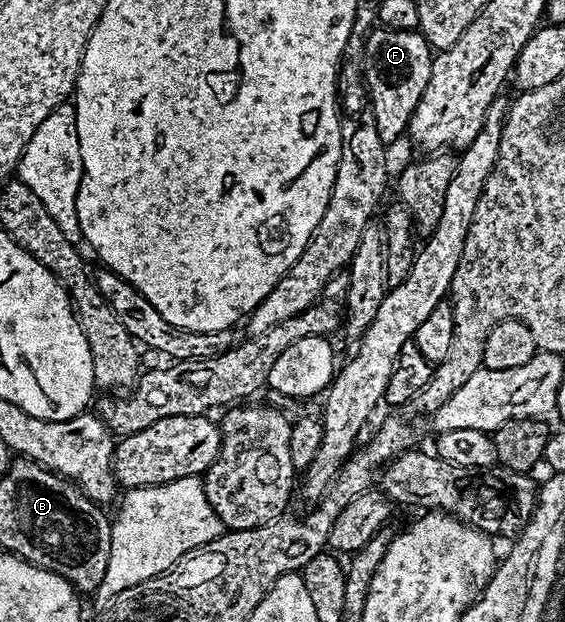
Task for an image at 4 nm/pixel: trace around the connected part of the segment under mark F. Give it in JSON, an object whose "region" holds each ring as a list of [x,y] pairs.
{"region":[[[376,27],[364,38],[364,86],[368,88],[368,103],[378,123],[378,135],[382,135],[385,143],[405,136],[418,99],[422,99],[422,91],[426,91],[433,56],[428,40],[414,29]]]}

